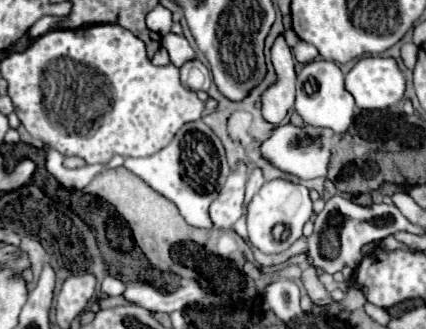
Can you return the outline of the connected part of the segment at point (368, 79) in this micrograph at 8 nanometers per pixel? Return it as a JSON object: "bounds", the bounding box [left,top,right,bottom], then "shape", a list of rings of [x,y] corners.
{"bounds":[345,56,405,110],"shape":[[[369,56],[361,58],[345,76],[345,86],[359,108],[383,110],[403,100],[405,76],[395,58]]]}

